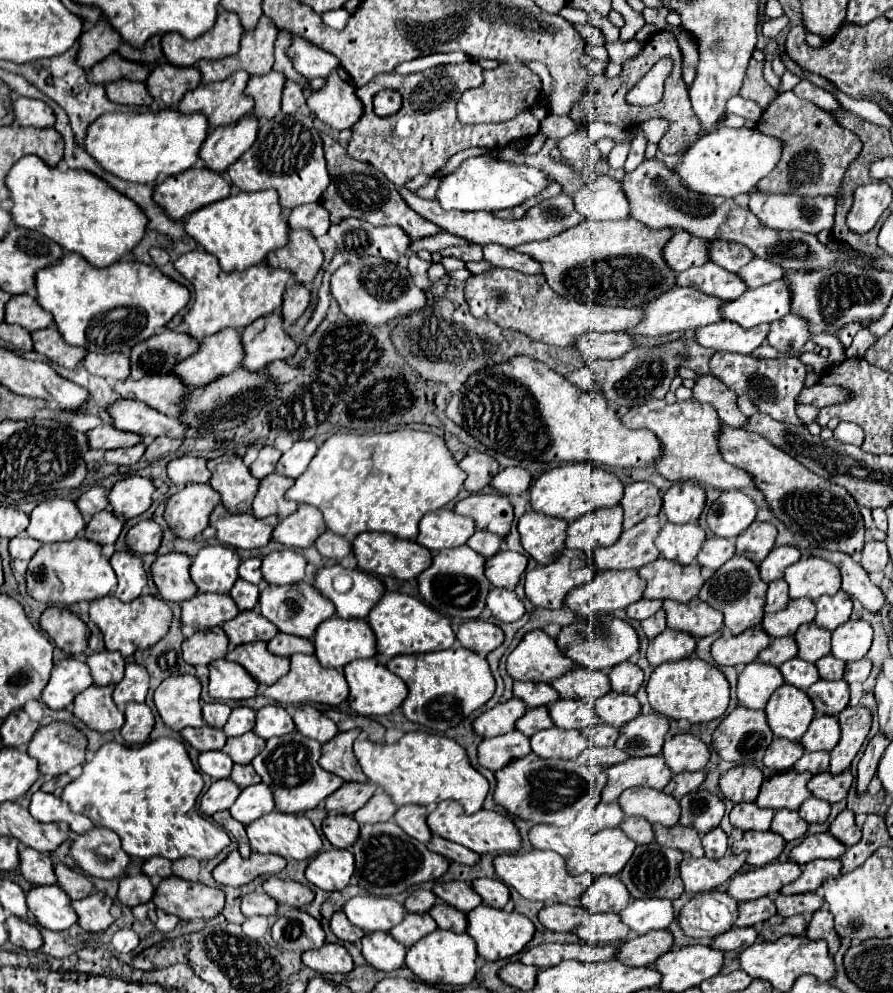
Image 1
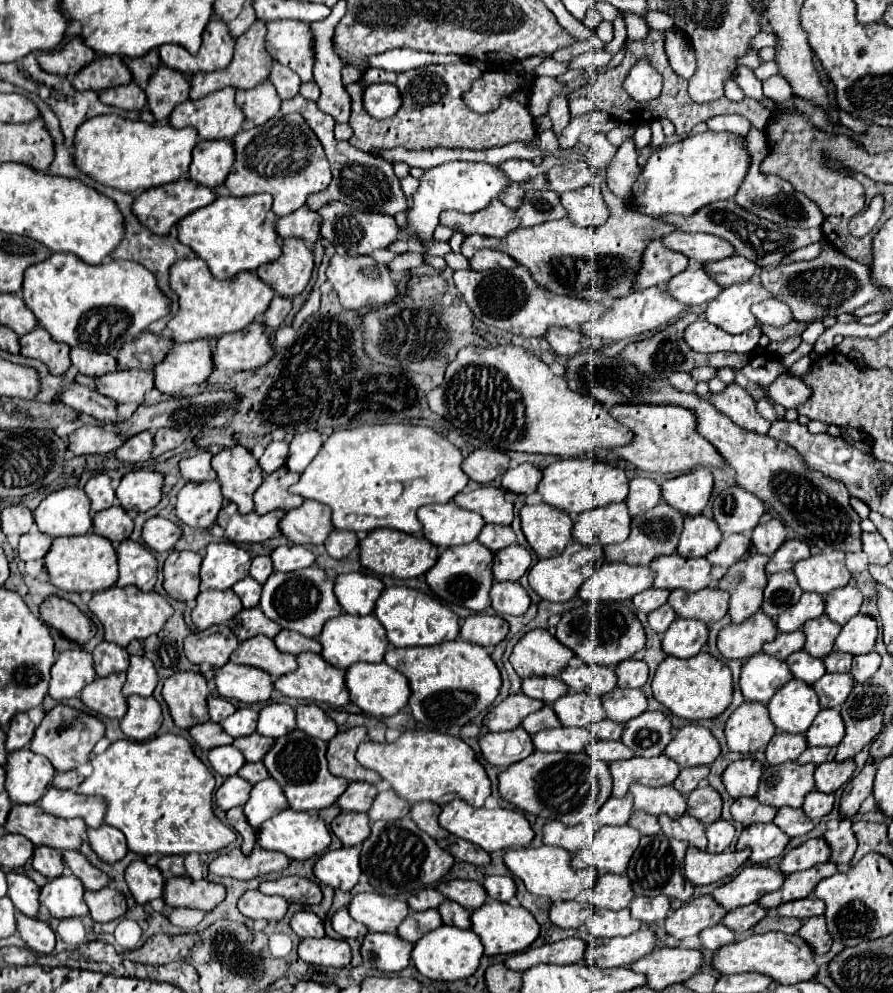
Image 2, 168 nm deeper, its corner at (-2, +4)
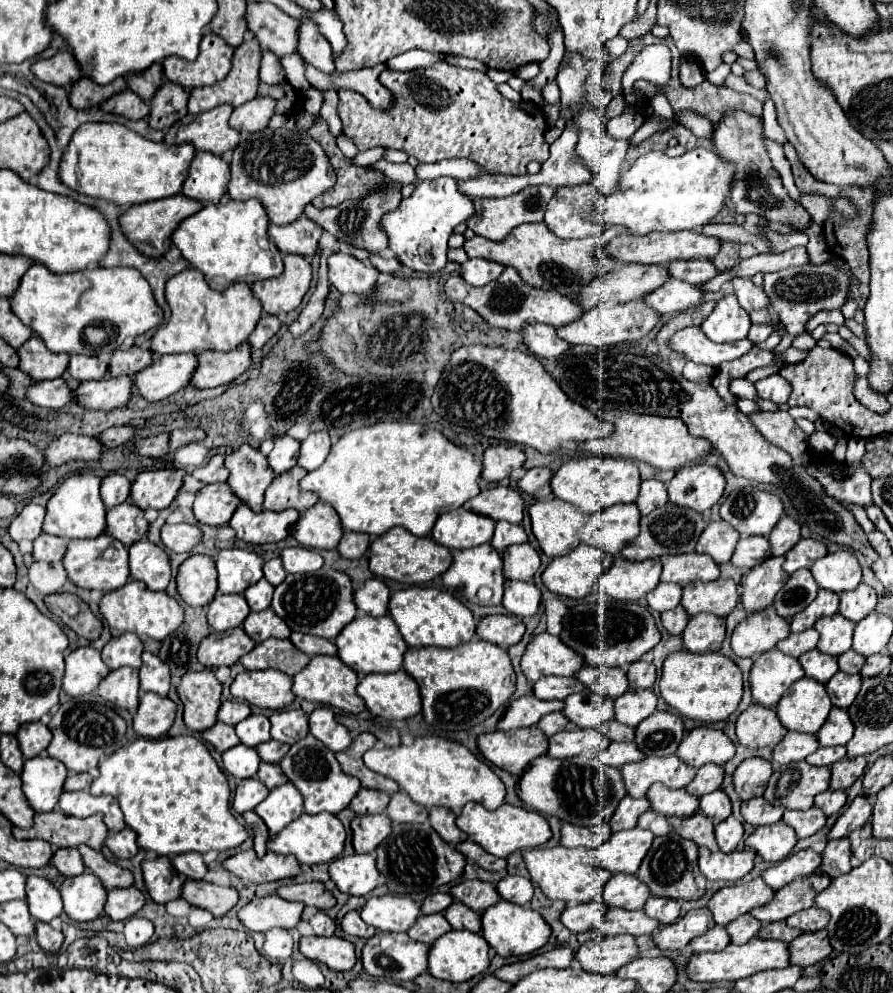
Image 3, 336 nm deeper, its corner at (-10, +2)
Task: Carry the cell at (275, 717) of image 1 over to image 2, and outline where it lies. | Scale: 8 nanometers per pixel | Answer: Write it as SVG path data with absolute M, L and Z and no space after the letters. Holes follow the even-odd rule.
M268 704L260 710L258 718L258 732L262 736L278 738L296 728L294 708L290 704Z

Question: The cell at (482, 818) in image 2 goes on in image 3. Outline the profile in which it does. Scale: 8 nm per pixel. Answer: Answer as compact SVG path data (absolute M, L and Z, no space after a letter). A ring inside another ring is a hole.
M468 802L456 824L468 834L468 838L472 842L478 842L484 850L490 850L490 854L498 856L498 858L506 858L508 854L522 850L522 848L534 848L534 846L542 846L544 842L548 842L552 838L548 820L534 812L534 810L526 810L520 806L512 806L512 804L502 804L496 810L486 810L482 808L478 802Z

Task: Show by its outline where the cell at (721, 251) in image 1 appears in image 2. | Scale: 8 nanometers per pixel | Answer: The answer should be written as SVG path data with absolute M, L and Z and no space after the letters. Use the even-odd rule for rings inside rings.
M672 232L662 238L664 244L676 252L686 254L692 262L708 264L716 262L728 256L734 256L734 248L730 248L730 242L718 238L718 236L706 236L706 234L686 234L686 232Z

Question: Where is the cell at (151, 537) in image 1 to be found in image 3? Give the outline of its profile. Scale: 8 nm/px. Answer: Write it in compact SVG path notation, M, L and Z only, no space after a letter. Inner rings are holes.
M166 524L162 528L162 542L174 552L190 552L202 540L202 530L192 524Z

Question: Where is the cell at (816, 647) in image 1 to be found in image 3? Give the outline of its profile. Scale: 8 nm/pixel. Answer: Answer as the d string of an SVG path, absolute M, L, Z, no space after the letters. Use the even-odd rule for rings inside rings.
M842 614L824 616L816 622L814 628L820 632L818 650L832 654L832 656L840 656L852 648L854 622L846 620Z

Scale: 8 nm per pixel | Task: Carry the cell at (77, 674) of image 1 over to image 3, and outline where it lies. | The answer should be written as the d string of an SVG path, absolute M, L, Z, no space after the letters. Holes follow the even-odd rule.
M80 646L66 656L66 674L62 690L70 696L84 696L96 690L110 668L102 662L100 652L92 646Z

